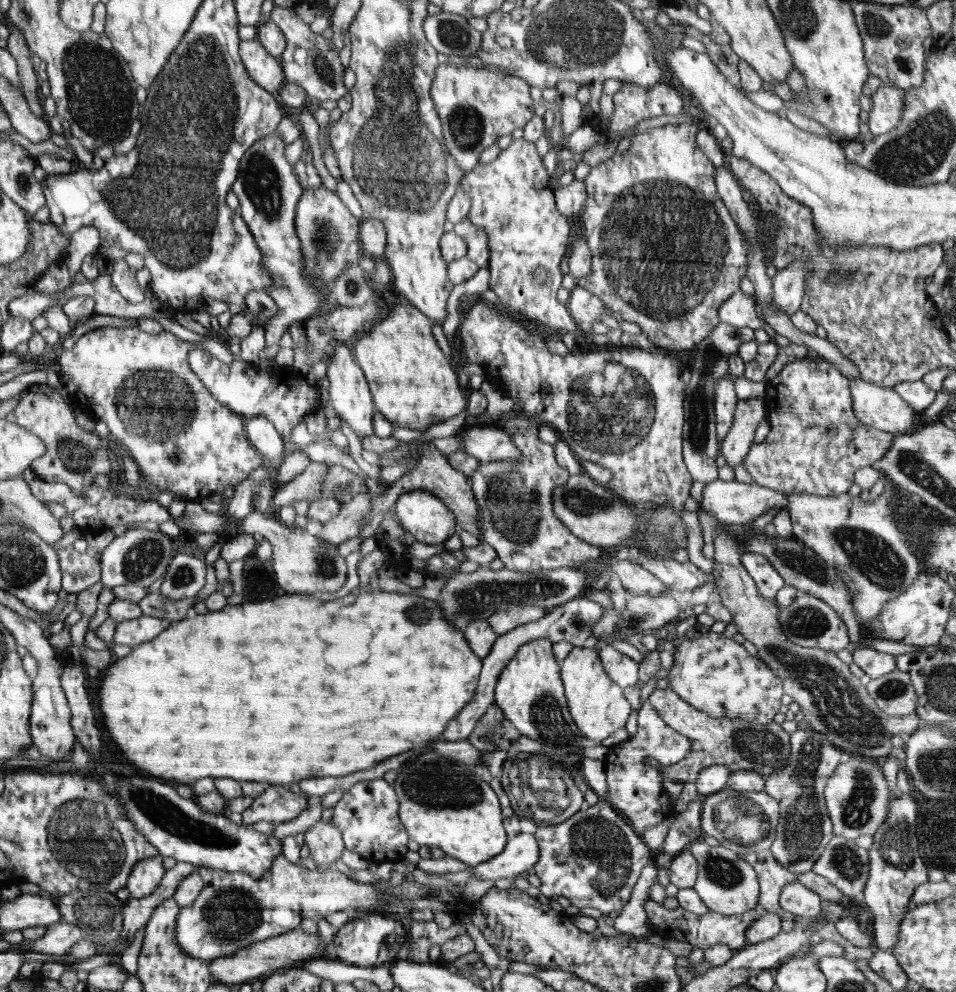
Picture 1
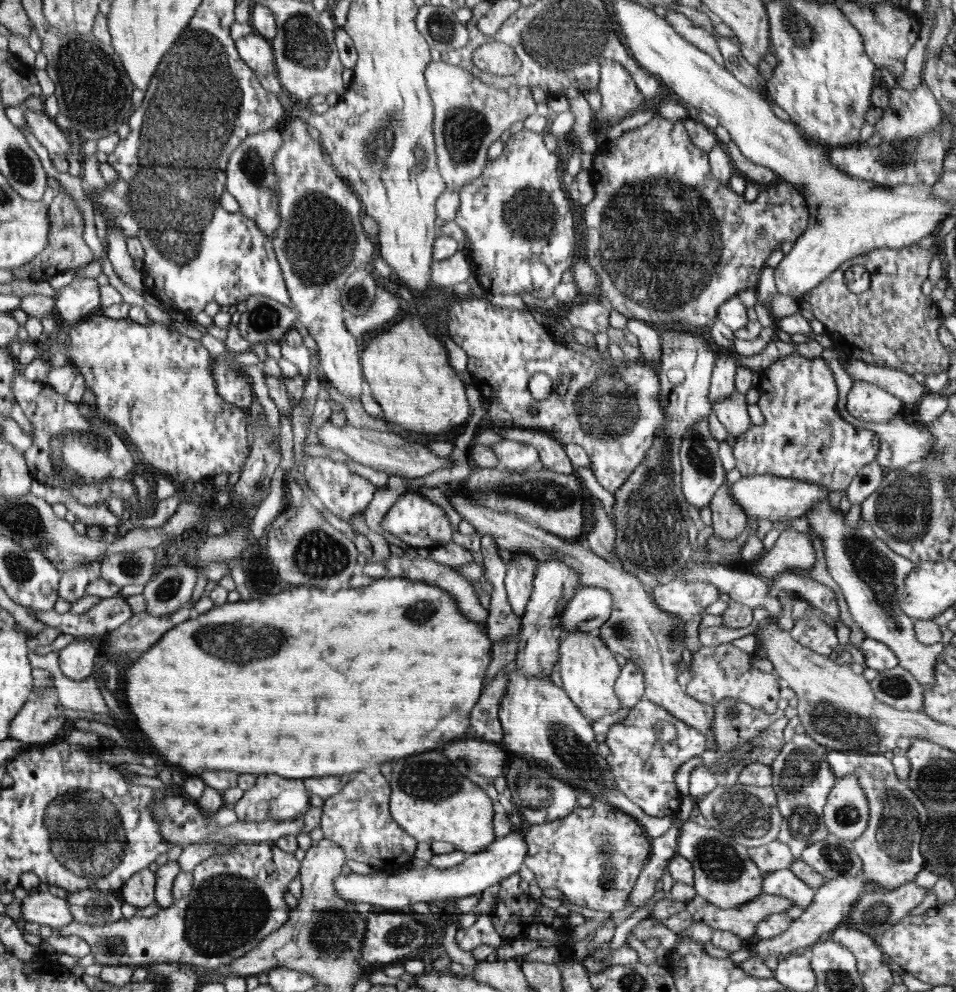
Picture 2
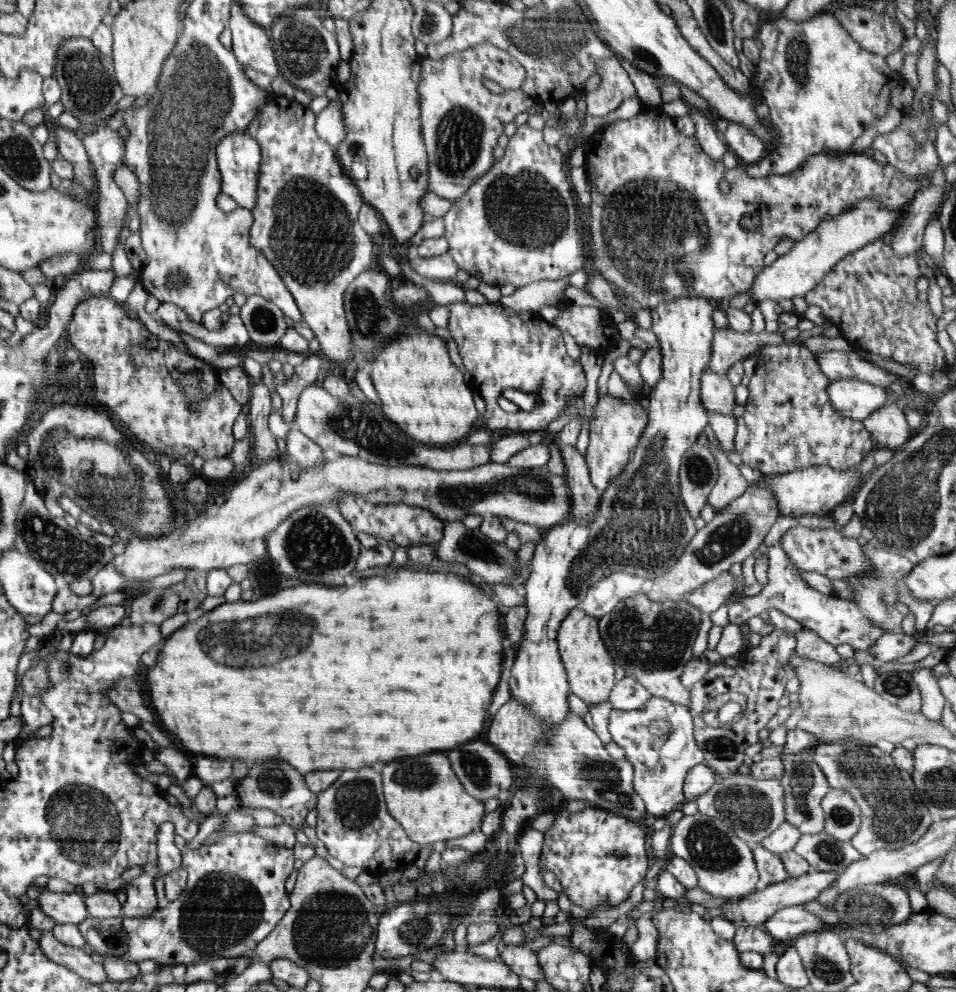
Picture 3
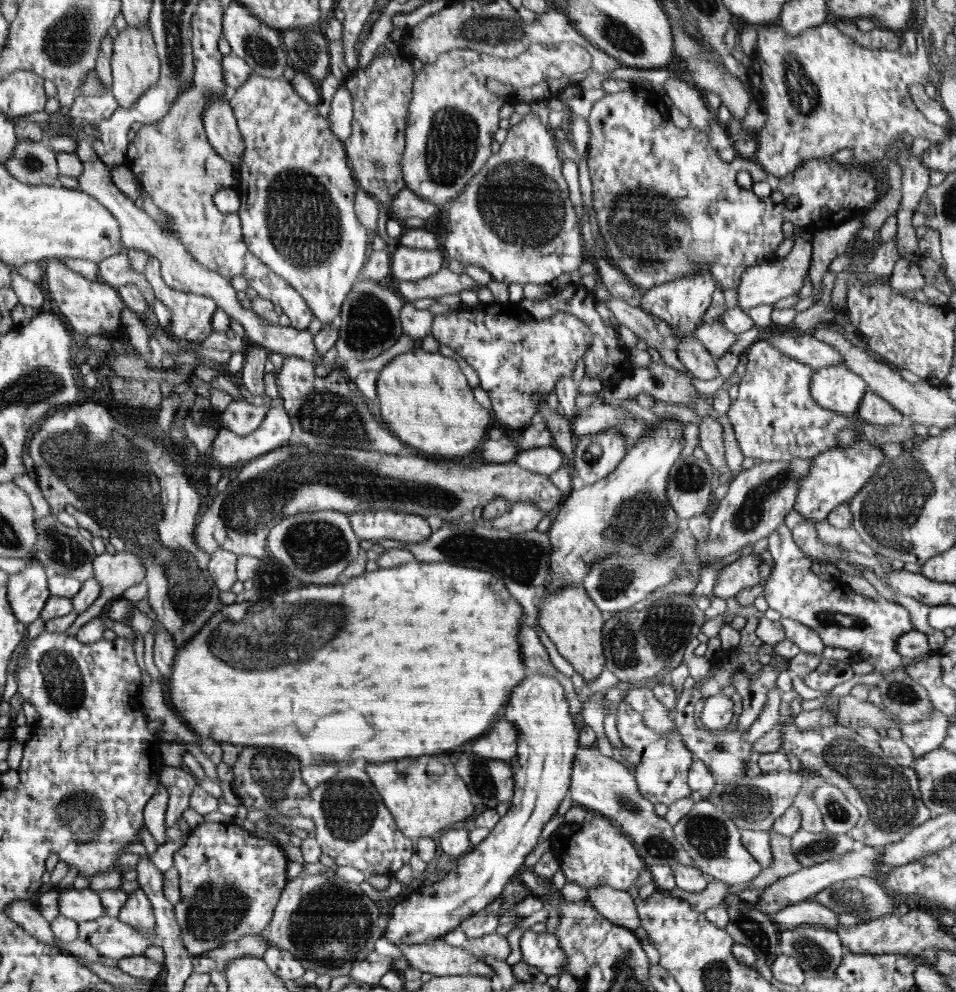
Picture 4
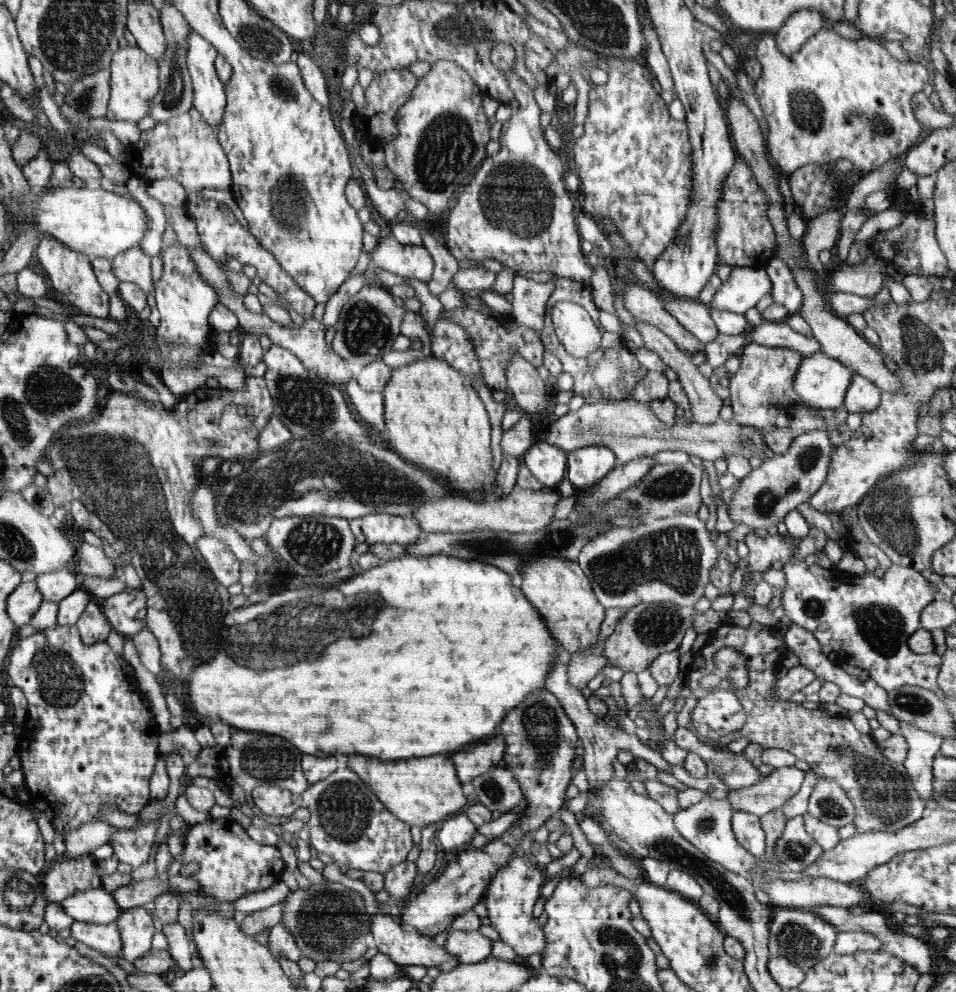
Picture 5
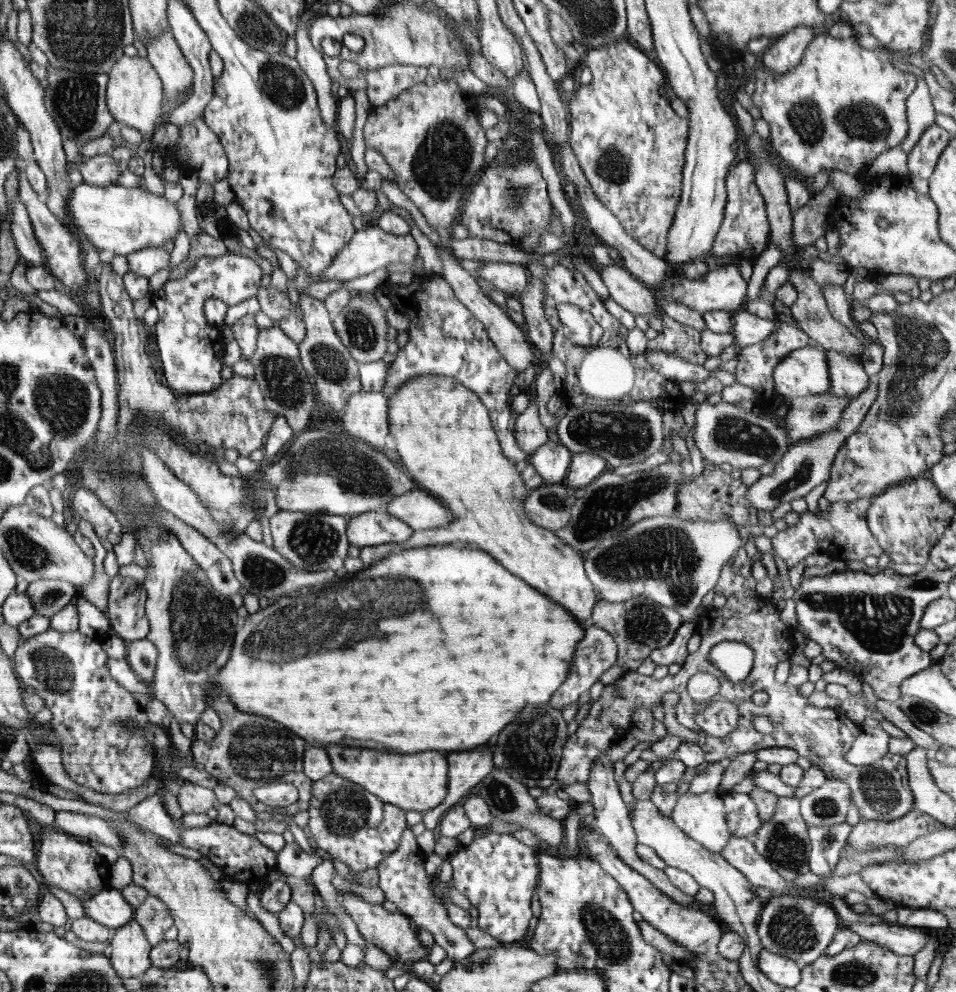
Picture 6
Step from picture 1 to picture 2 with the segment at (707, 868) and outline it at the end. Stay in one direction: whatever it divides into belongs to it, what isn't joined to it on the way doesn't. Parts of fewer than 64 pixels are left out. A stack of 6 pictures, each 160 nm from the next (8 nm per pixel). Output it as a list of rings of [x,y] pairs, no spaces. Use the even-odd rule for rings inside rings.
[[[690,819],[681,822],[677,854],[692,864],[696,894],[718,908],[728,910],[742,906],[762,893],[763,876],[758,865],[751,860],[748,849],[722,831],[708,825],[700,826]]]

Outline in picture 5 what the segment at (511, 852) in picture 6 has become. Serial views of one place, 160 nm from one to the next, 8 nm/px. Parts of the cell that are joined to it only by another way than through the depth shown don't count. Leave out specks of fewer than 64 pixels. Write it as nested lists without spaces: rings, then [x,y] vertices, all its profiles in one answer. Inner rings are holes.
[[[512,855],[509,861],[497,870],[488,883],[484,904],[487,904],[487,917],[491,920],[492,928],[504,942],[507,942],[516,954],[529,956],[531,954],[542,954],[546,939],[543,929],[536,918],[532,915],[534,904],[540,895],[540,890],[546,882],[543,869],[537,869],[532,864],[532,860],[525,856]]]

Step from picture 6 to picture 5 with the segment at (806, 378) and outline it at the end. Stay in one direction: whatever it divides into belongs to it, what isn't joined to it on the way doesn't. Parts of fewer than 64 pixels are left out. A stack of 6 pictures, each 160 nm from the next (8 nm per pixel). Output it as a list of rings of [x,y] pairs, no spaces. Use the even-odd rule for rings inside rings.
[[[824,351],[801,357],[801,363],[793,378],[794,390],[810,407],[835,409],[842,406],[848,386],[853,377],[852,370],[838,360],[830,358]]]

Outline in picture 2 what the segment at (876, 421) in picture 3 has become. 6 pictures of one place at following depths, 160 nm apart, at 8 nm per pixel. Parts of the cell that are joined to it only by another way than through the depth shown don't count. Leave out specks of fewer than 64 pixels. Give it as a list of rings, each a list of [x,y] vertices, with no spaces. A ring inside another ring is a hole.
[[[902,416],[894,417],[885,423],[864,423],[859,426],[876,432],[880,441],[876,462],[884,468],[903,469],[914,461],[926,461],[936,438],[931,436],[924,425],[910,425]]]

